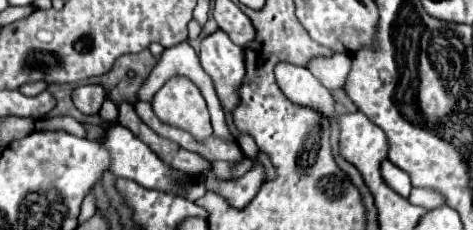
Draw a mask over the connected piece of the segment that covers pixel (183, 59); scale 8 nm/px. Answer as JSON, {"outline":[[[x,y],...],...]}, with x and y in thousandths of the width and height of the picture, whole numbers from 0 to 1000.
{"outline":[[[395,178],[347,213],[338,265],[330,274],[330,291],[321,300],[321,317],[313,326],[313,343],[309,343],[309,352],[300,361],[300,378],[292,387],[292,430],[296,430],[296,439],[321,439],[326,404],[330,404],[359,335],[368,335],[368,326],[393,326],[397,343],[406,343],[406,352],[423,378],[423,396],[427,396],[427,413],[431,413],[431,430],[436,430],[436,448],[440,448],[444,509],[448,509],[452,596],[465,596],[465,604],[474,604],[474,613],[495,613],[495,596],[490,596],[490,578],[486,578],[486,561],[482,561],[482,543],[478,543],[478,517],[474,517],[474,483],[469,483],[469,465],[465,465],[465,439],[461,439],[461,422],[457,422],[457,404],[452,404],[448,343],[427,309],[427,291],[423,291],[423,274],[419,274],[419,239],[414,239],[414,222],[406,213]]]}

